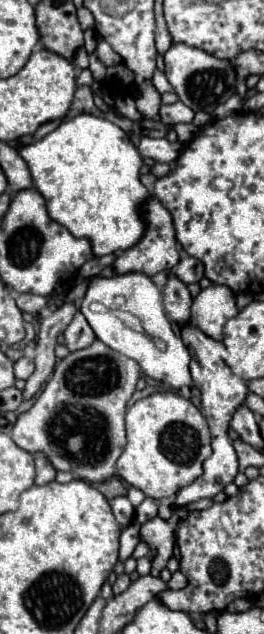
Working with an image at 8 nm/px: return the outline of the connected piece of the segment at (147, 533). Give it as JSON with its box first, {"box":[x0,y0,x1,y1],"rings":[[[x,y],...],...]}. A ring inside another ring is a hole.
{"box":[140,508,188,570],"rings":[[[178,508],[172,510],[172,516],[168,520],[162,520],[160,516],[148,520],[142,524],[140,536],[144,542],[150,546],[150,556],[152,556],[152,566],[156,570],[164,570],[168,560],[174,554],[174,536],[180,520],[188,516],[188,508]]]}

